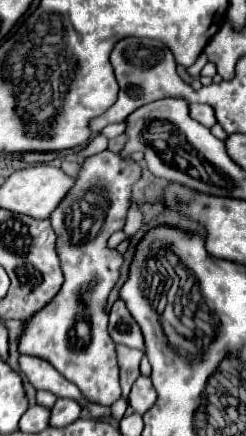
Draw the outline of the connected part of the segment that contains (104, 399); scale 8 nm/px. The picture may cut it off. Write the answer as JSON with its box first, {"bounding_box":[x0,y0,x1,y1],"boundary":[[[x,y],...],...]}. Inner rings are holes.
{"bounding_box":[19,149,141,407],"boundary":[[[109,149],[83,161],[75,177],[73,189],[69,189],[69,195],[65,195],[65,199],[57,205],[57,211],[49,215],[51,227],[57,235],[57,255],[61,259],[61,271],[65,275],[61,291],[55,299],[49,301],[49,305],[37,311],[37,315],[23,319],[23,333],[19,337],[19,353],[37,355],[49,361],[67,381],[79,387],[81,395],[87,401],[107,407],[111,407],[121,397],[117,351],[113,339],[107,333],[107,297],[119,281],[119,271],[123,265],[123,255],[117,249],[111,249],[107,245],[107,239],[115,231],[121,231],[125,227],[127,211],[131,205],[131,191],[139,177],[141,167],[135,161],[131,161],[129,157],[121,157],[119,153],[111,153]]]}

